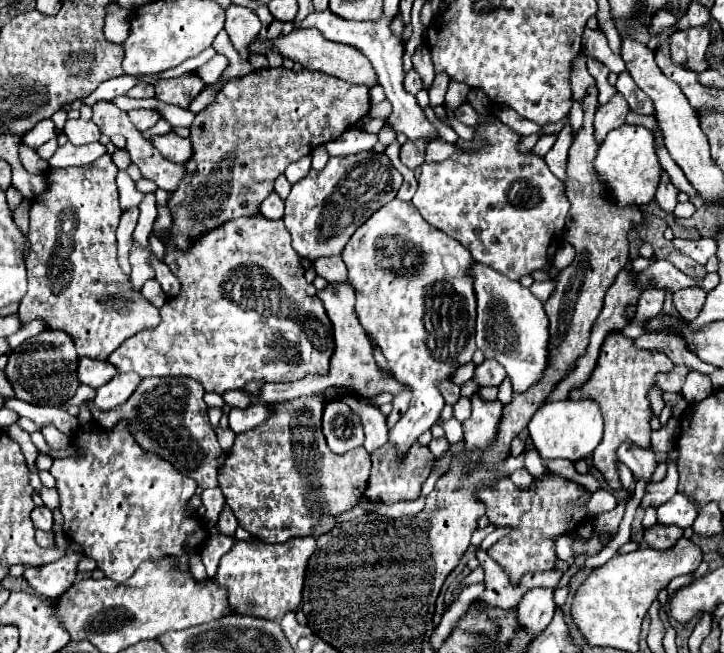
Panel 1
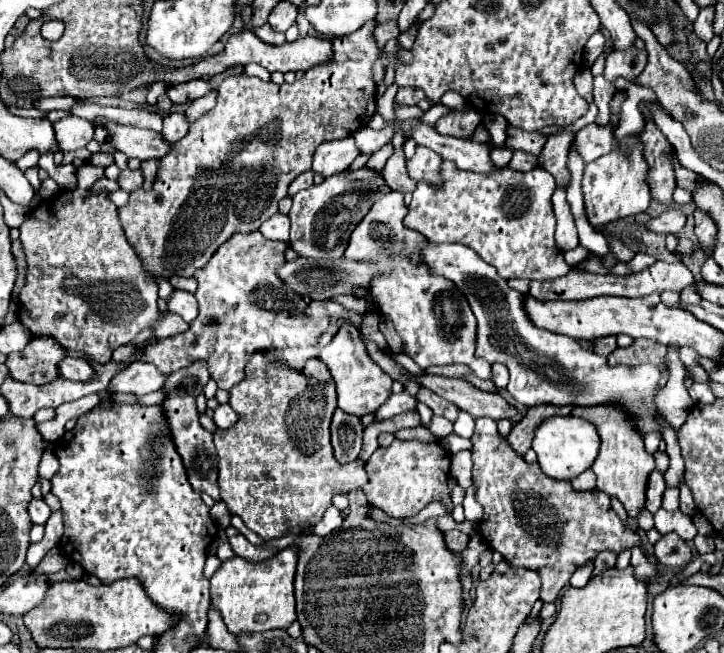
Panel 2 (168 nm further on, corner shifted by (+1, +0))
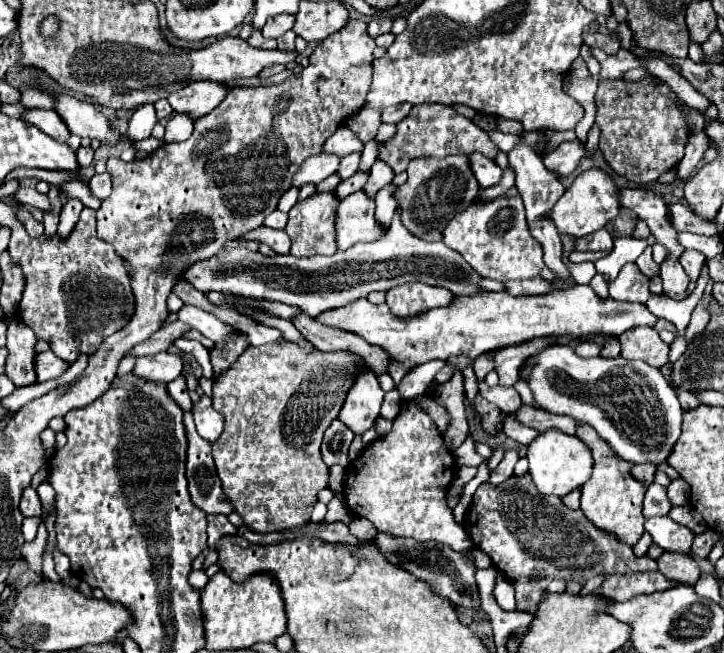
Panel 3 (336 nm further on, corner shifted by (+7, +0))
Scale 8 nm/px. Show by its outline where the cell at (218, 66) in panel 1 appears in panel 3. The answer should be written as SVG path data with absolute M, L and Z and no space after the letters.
M142 105L142 107L138 107L132 113L132 117L128 121L128 131L126 131L124 137L128 141L148 139L150 133L152 133L152 129L154 129L154 125L156 125L156 121L158 121L158 117L156 117L152 105Z

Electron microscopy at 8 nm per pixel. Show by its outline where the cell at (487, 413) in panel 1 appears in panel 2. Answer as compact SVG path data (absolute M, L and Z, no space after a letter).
M478 417L470 441L474 461L472 485L476 501L484 507L480 533L510 565L534 571L548 567L548 601L554 601L574 569L596 557L598 551L610 549L620 553L642 543L632 525L622 525L606 493L598 493L596 489L576 491L570 481L546 477L538 469L538 463L526 463L520 453L510 449L506 437L498 433L494 419Z

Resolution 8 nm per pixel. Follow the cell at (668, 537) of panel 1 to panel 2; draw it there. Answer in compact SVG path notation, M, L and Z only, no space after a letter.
M666 533L660 541L654 543L654 555L658 563L670 569L682 569L692 559L692 551L686 541L682 541L676 533Z

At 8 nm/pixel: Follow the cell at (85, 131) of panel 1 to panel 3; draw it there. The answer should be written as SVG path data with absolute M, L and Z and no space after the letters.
M26 109L22 121L26 125L36 125L42 133L46 133L48 137L52 137L56 141L66 141L70 137L68 127L64 125L64 121L60 119L60 115L56 111L50 111L50 109Z

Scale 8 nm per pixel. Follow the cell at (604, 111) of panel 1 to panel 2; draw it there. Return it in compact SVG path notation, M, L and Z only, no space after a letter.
M590 123L586 127L582 127L576 133L576 147L578 153L582 155L584 163L590 163L602 155L606 155L612 149L614 143L614 125L598 125L598 123Z

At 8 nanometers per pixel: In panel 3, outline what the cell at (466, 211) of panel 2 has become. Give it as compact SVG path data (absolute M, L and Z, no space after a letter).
M508 189L506 195L488 201L478 203L474 201L466 211L458 213L444 229L442 241L458 251L466 263L480 273L482 277L506 281L506 279L530 279L540 275L544 261L542 261L542 247L540 243L530 235L524 203L518 195L518 189Z

